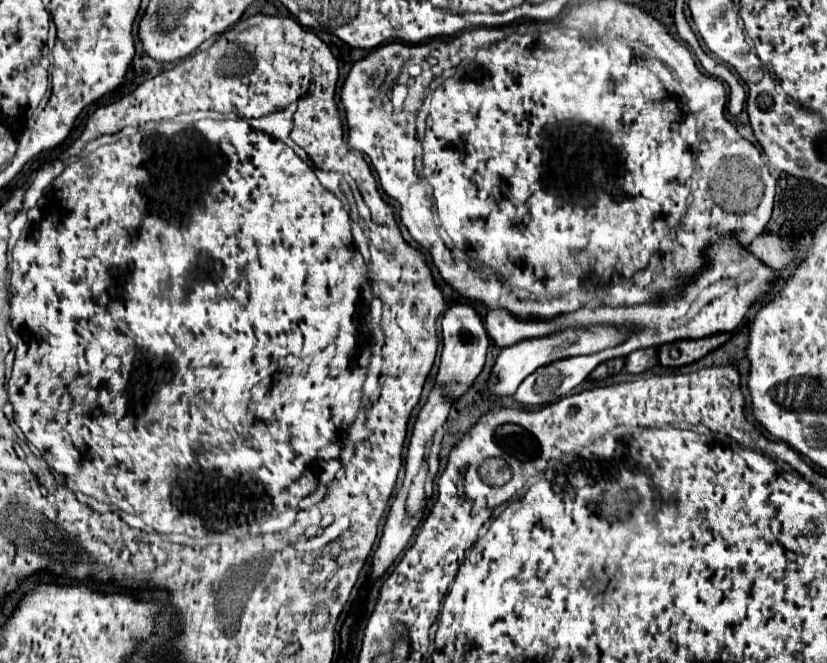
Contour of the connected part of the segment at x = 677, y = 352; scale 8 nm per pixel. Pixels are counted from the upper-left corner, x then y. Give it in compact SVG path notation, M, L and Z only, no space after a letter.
M714 334L702 340L682 340L682 342L662 344L658 348L658 362L660 366L666 366L666 368L678 368L678 366L692 364L704 358L708 352L722 346L728 338L730 334Z

